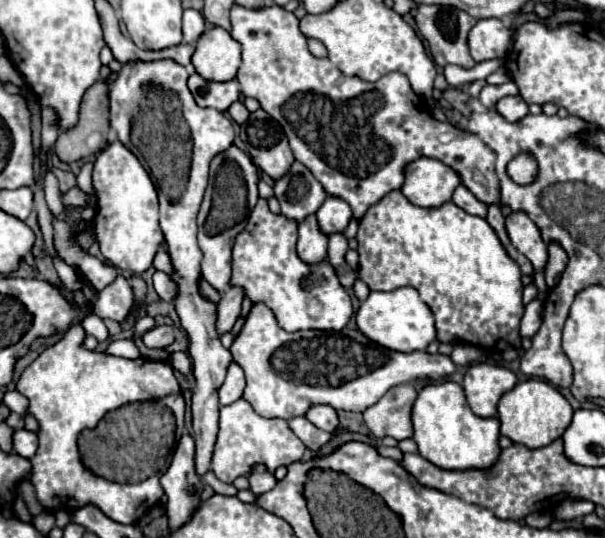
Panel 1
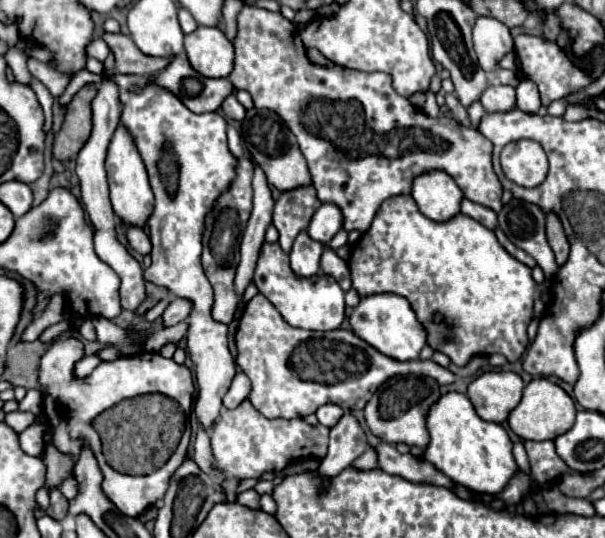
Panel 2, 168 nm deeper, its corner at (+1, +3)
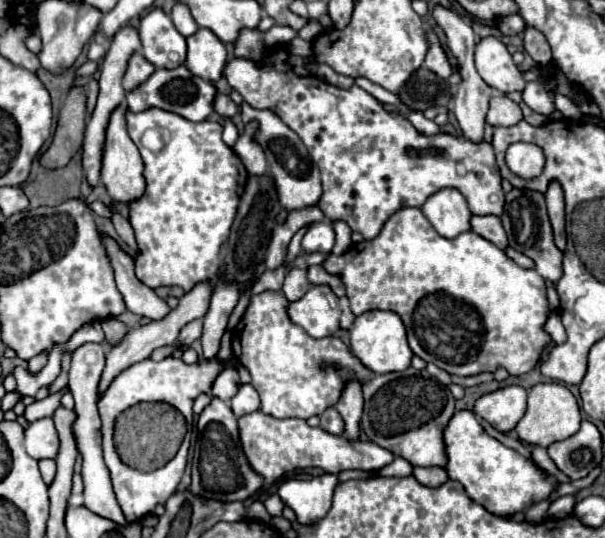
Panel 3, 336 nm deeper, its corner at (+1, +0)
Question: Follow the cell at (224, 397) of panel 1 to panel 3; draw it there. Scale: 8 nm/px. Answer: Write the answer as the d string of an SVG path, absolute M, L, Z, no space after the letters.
M242 384L238 394L230 400L230 408L232 408L236 418L240 418L242 414L258 410L260 408L260 398L258 398L258 392L254 390L254 386L252 384Z

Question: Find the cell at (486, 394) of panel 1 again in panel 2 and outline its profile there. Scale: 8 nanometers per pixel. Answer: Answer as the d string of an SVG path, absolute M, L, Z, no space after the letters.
M510 371L484 373L468 387L468 399L484 421L504 423L522 399L524 381Z

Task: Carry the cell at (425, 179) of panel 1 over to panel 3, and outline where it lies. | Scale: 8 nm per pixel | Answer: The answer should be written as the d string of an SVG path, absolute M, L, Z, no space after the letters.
M442 188L434 192L420 210L434 230L444 238L454 238L470 230L472 214L466 206L466 198L462 198L462 194L454 188Z

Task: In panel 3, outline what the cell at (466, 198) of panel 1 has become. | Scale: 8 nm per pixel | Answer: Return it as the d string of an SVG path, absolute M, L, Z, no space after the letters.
M472 216L470 226L476 234L490 240L498 248L504 250L508 246L508 238L506 238L506 232L504 232L502 222L500 222L498 216Z

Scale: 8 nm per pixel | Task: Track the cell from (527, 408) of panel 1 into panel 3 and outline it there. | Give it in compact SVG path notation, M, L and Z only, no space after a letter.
M546 382L546 384L536 384L528 392L528 408L522 420L516 424L516 432L522 442L526 444L536 444L542 448L548 448L552 442L566 440L568 436L576 434L580 428L580 408L576 404L576 398L572 392L556 382Z

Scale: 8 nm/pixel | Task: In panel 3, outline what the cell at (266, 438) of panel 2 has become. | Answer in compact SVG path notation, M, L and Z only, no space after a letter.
M260 410L244 414L238 418L240 428L240 444L244 450L244 456L252 470L264 478L266 484L276 482L286 472L294 468L308 468L316 466L324 472L340 472L348 468L360 468L360 470L380 470L388 466L394 460L394 454L374 442L350 442L342 436L334 436L322 428L312 428L306 424L306 420L300 418L286 418L278 420L272 418Z

